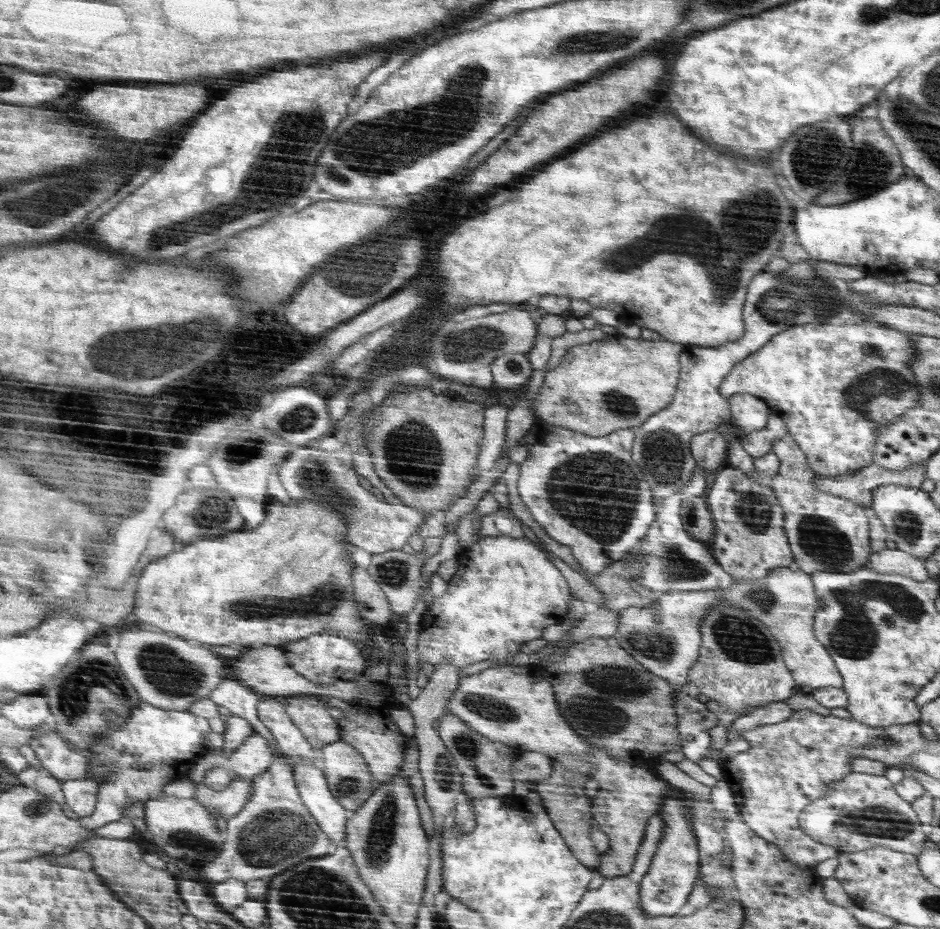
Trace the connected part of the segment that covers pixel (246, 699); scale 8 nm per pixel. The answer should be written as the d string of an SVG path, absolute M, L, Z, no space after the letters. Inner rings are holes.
M235 677L224 679L209 698L216 704L227 707L234 715L246 718L256 733L269 733L257 715L258 703L264 696L250 690L246 684Z

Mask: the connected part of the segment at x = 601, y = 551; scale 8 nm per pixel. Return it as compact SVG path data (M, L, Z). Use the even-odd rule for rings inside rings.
M538 420L520 441L520 445L529 450L527 460L520 464L517 481L522 502L551 539L570 548L590 579L604 567L620 560L628 550L634 549L656 520L653 491L632 458L636 437L634 429L620 430L606 437L590 437Z

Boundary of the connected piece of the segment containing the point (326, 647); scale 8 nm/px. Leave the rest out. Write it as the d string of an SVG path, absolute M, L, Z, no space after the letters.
M316 633L298 642L288 642L281 649L288 656L290 666L298 674L305 675L312 681L354 680L365 669L365 658L362 658L360 646L354 644L352 639L338 633Z

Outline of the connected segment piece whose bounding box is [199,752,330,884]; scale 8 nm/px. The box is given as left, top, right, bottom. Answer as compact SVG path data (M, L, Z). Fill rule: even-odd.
M275 752L270 768L250 780L252 793L246 801L246 807L238 816L228 821L226 845L216 861L207 862L204 867L199 868L201 878L210 884L234 879L243 882L266 880L290 866L318 856L324 857L330 837L300 800L293 770L294 766L289 758Z

